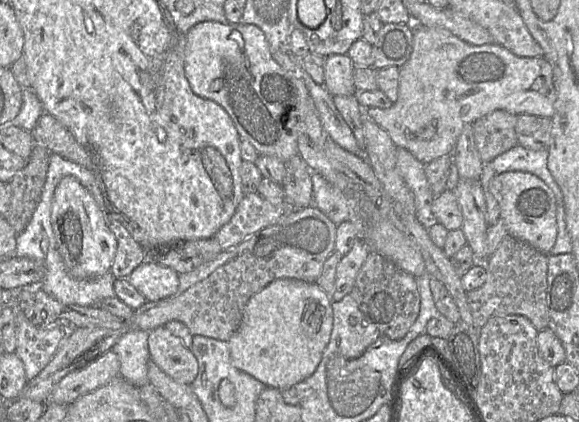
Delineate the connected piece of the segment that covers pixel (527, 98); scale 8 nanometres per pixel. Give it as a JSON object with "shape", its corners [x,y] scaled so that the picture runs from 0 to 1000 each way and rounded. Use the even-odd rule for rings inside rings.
{"shape":[[[713,57],[713,114],[705,145],[691,159],[687,232],[670,258],[629,258],[629,268],[674,322],[684,348],[706,358],[737,389],[762,370],[781,367],[805,294],[855,261],[888,273],[912,270],[952,280],[962,223],[950,149],[936,135],[895,135],[860,104],[812,107],[763,64]]]}

